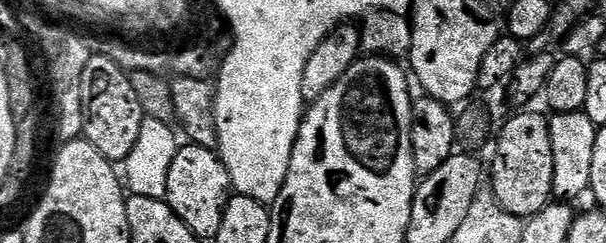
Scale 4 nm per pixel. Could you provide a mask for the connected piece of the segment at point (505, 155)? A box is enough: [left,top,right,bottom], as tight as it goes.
[494,111,554,219]

